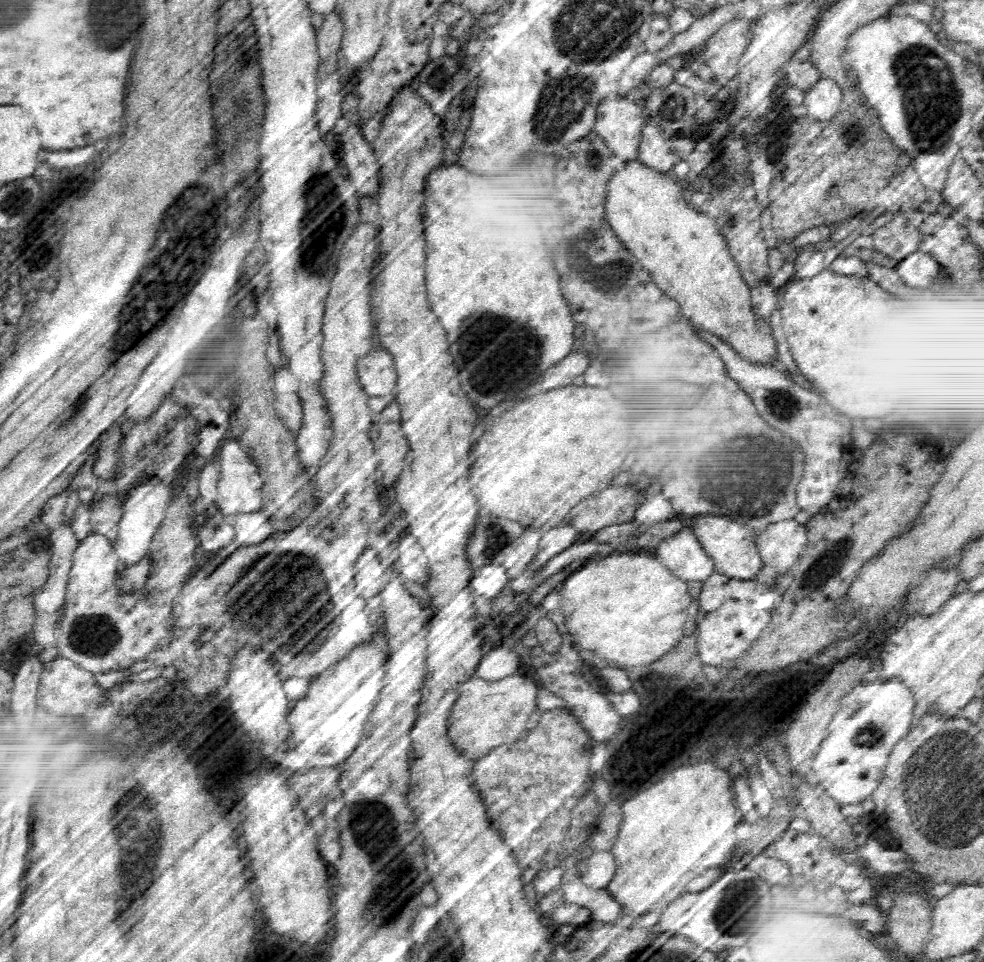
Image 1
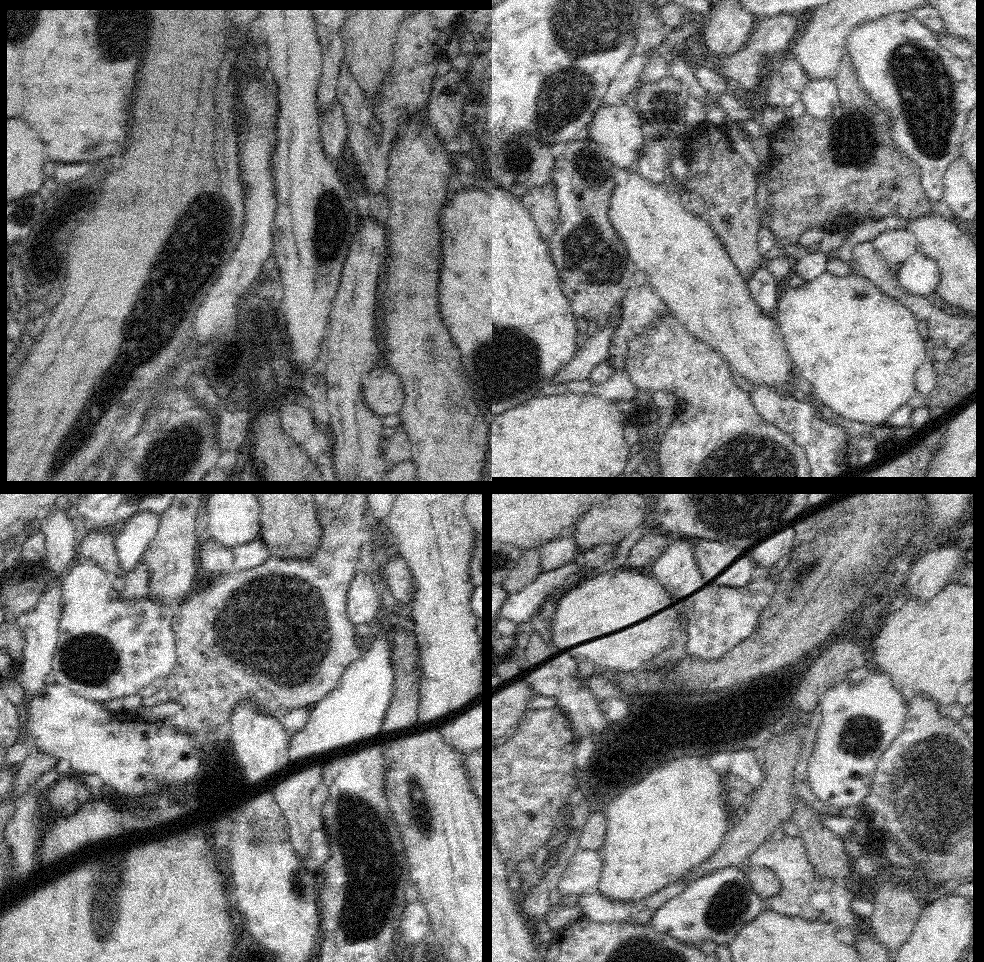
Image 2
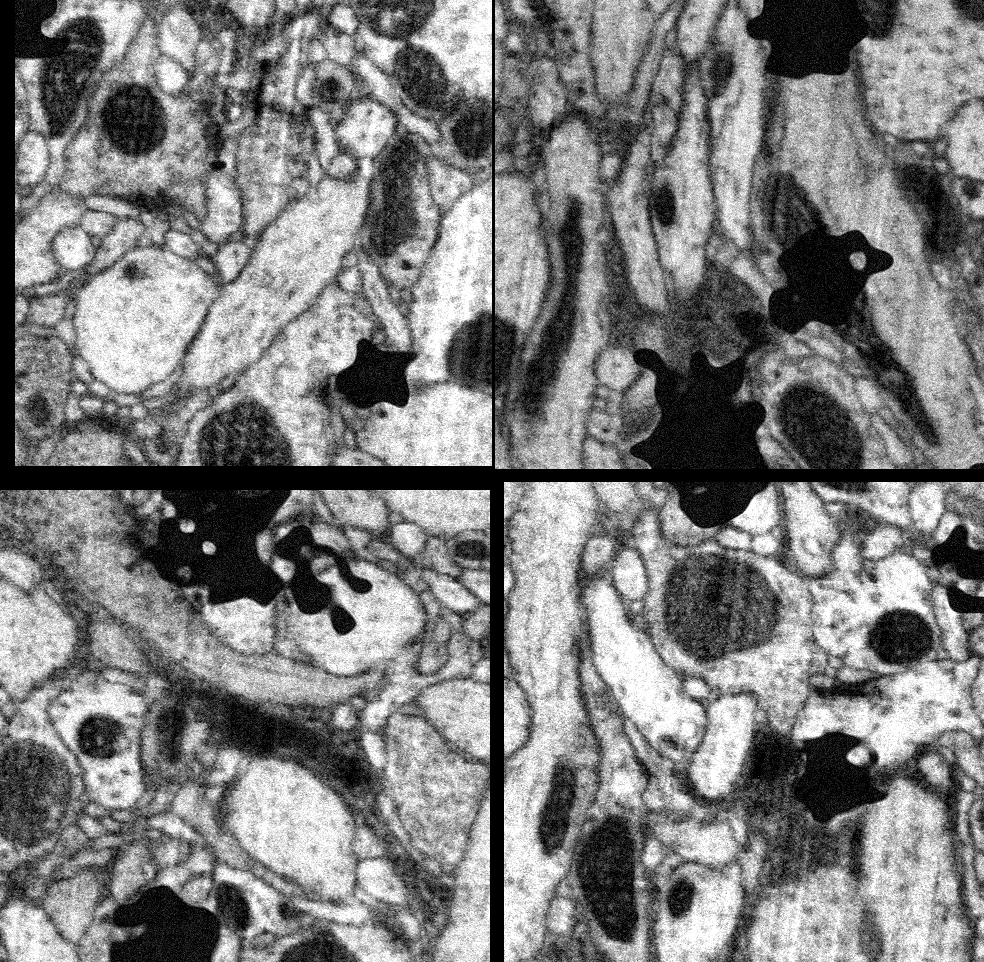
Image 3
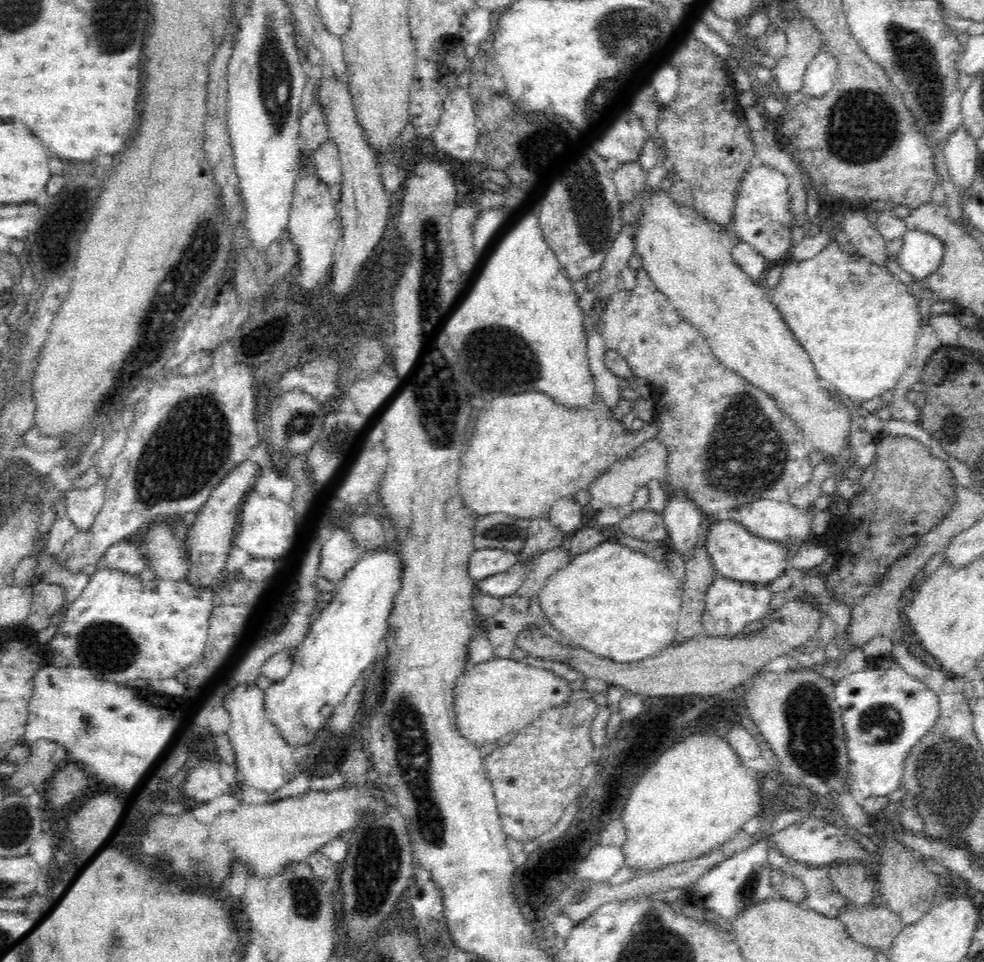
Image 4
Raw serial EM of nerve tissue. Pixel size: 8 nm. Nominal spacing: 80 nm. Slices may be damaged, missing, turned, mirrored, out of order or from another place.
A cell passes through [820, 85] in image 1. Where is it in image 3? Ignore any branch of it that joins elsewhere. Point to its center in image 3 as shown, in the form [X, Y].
[171, 78]

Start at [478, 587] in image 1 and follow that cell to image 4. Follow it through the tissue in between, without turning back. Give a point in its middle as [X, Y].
[485, 562]

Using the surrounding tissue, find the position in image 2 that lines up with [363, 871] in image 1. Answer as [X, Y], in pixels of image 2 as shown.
[345, 870]

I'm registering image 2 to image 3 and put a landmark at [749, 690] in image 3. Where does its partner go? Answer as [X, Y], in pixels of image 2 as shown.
[243, 719]

